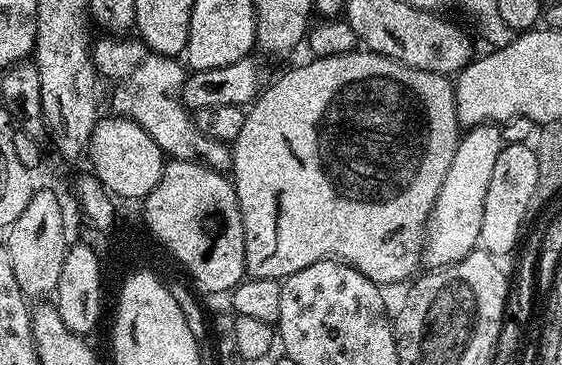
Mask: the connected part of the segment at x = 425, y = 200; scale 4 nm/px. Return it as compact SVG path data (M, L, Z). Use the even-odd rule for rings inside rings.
M368 51L309 59L306 65L297 65L287 70L282 77L275 78L270 85L268 82L258 93L257 100L248 106L243 119L243 131L239 131L231 143L231 180L237 192L243 221L246 274L259 279L284 279L295 275L295 271L303 271L303 267L311 267L311 263L332 259L355 267L355 271L382 287L397 285L405 280L408 282L418 272L417 264L422 264L425 224L457 150L459 126L453 86L454 82L448 76L416 70L395 59Z

